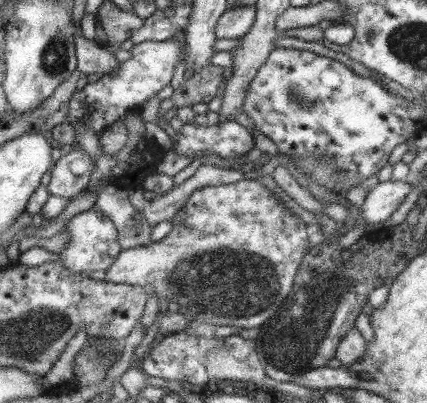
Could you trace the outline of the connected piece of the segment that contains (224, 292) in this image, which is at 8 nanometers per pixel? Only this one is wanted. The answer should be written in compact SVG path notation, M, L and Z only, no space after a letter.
M242 178L231 184L216 184L215 186L198 188L190 194L190 197L184 202L181 209L184 211L182 221L174 223L174 225L172 224L171 230L161 241L148 242L144 246L122 250L112 265L106 269L104 282L132 285L141 288L147 296L154 293L158 303L164 304L168 311L182 313L182 315L192 318L194 324L232 325L232 327L240 327L242 329L256 328L262 325L278 309L278 306L284 302L284 299L292 290L293 278L301 263L301 258L307 252L309 245L307 241L309 230L305 227L304 222L298 216L290 214L284 206L282 207L278 202L278 198L256 179L249 180Z

